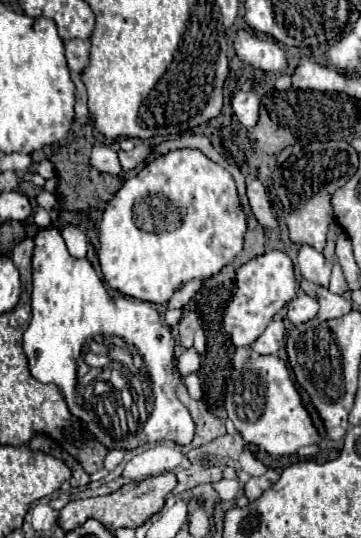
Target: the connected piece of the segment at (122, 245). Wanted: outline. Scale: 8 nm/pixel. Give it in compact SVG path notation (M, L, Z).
M198 149L168 151L166 155L148 161L146 167L130 177L108 201L98 223L100 269L112 289L140 301L158 305L168 303L174 291L184 283L192 279L208 279L230 263L242 251L246 230L247 218L232 175Z

